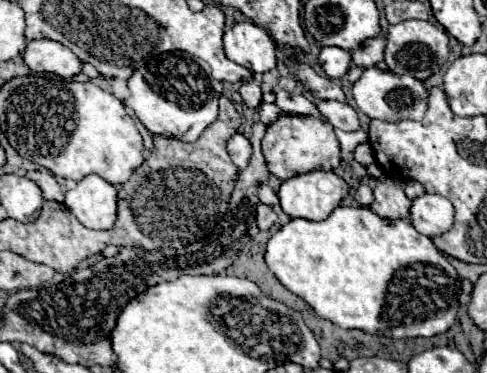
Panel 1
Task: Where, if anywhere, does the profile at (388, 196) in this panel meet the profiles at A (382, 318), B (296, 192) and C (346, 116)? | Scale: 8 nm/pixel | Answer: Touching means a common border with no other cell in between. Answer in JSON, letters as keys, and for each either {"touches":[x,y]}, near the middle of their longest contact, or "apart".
{"A":{"touches":[386,218]},"B":"apart","C":"apart"}

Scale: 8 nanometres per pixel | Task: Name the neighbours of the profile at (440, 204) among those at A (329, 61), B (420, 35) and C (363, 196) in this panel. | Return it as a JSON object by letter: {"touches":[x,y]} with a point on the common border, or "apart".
{"A":"apart","B":"apart","C":"apart"}

